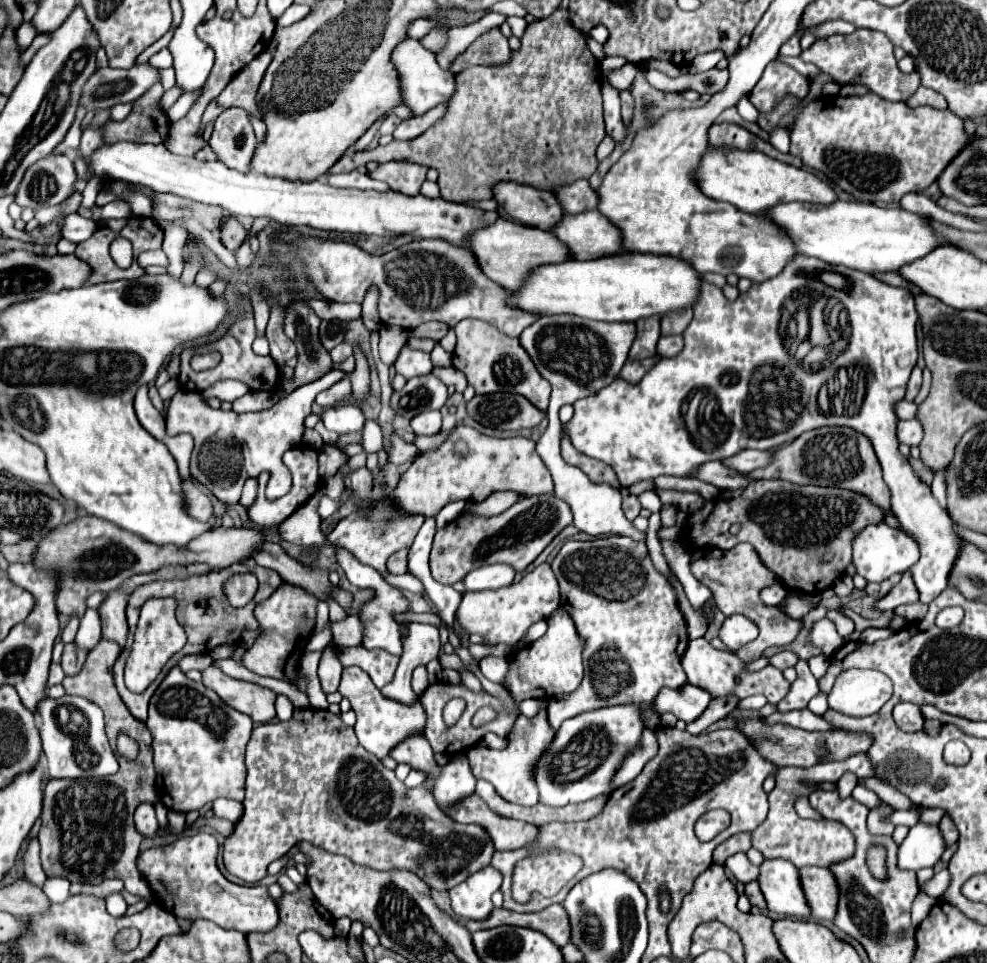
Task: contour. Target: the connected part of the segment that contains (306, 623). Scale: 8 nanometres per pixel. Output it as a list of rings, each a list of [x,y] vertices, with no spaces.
[[[282,582],[278,590],[272,592],[270,598],[260,602],[256,606],[256,618],[260,626],[264,628],[264,634],[260,640],[242,654],[240,662],[256,672],[258,676],[288,680],[294,684],[296,680],[296,668],[300,664],[300,656],[306,648],[308,638],[312,636],[314,624],[316,624],[316,604],[318,598],[312,592],[306,592],[300,586],[294,586],[290,582]]]

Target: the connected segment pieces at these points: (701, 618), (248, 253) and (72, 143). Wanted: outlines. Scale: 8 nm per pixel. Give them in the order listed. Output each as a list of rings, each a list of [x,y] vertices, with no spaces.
[[[670,572],[668,582],[670,582],[670,586],[674,588],[676,600],[678,600],[678,606],[680,606],[680,612],[682,612],[684,618],[686,618],[688,636],[690,636],[690,638],[702,638],[702,636],[706,634],[706,630],[708,630],[708,624],[710,624],[712,618],[714,618],[712,606],[706,602],[706,604],[702,606],[702,612],[694,610],[692,604],[688,602],[688,598],[686,598],[686,594],[684,594],[684,588],[682,588],[680,580],[674,576],[674,572]]]
[[[244,242],[244,244],[240,246],[240,250],[238,250],[238,254],[236,254],[236,260],[238,260],[240,270],[246,270],[246,268],[250,268],[250,266],[252,266],[252,262],[256,260],[256,256],[252,254],[252,250],[250,250],[248,242]]]
[[[79,106],[76,112],[76,118],[68,130],[64,140],[57,146],[55,152],[64,154],[69,148],[78,148],[82,136],[81,122],[85,117],[87,110]]]

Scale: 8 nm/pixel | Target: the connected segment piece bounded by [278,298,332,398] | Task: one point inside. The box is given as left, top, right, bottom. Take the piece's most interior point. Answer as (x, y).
(301, 325)

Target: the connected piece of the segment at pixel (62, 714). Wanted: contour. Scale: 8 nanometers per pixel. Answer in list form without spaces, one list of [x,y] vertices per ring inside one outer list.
[[[62,696],[58,700],[54,698],[44,698],[38,706],[38,718],[40,718],[40,738],[42,738],[42,750],[46,754],[48,760],[48,778],[70,778],[70,780],[78,780],[78,778],[104,778],[110,776],[114,772],[118,772],[118,762],[116,756],[108,744],[106,732],[104,732],[104,714],[102,710],[80,698],[80,696]]]

